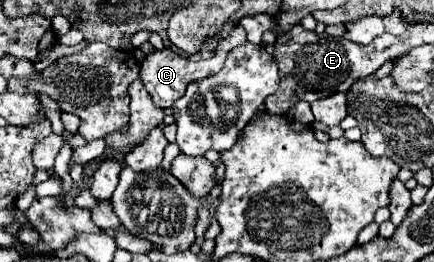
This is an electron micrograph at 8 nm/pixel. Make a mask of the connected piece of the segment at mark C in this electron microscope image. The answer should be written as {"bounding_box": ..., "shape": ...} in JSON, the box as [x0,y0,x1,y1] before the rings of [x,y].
{"bounding_box":[141,27,245,109],"shape":[[[235,27],[233,33],[221,41],[219,49],[215,51],[215,55],[211,59],[201,59],[201,61],[191,61],[189,57],[185,55],[179,55],[179,53],[173,53],[169,49],[163,49],[163,51],[155,51],[151,55],[147,55],[147,59],[141,63],[141,81],[147,89],[147,93],[151,95],[153,103],[161,109],[167,109],[167,107],[173,107],[173,103],[177,101],[177,97],[181,97],[181,93],[185,93],[187,85],[191,81],[197,81],[197,79],[205,79],[213,73],[217,73],[221,69],[221,65],[225,63],[225,57],[229,55],[229,51],[237,45],[245,43],[245,29],[243,27]]]}

